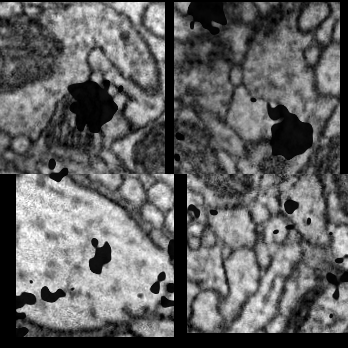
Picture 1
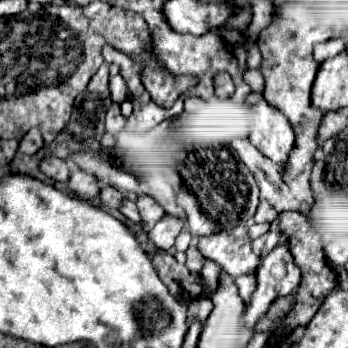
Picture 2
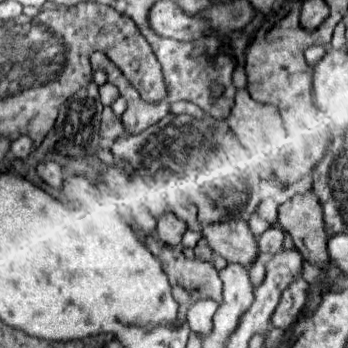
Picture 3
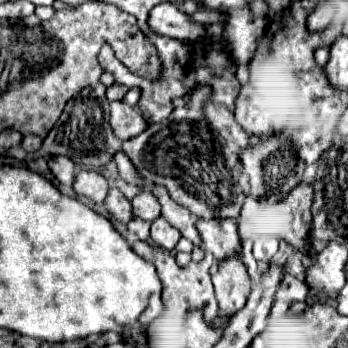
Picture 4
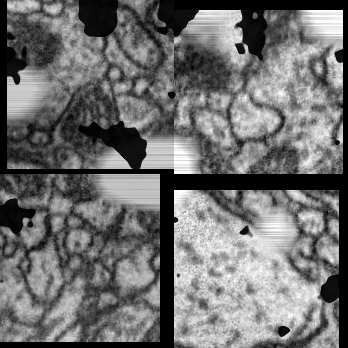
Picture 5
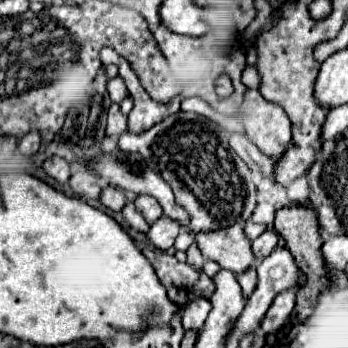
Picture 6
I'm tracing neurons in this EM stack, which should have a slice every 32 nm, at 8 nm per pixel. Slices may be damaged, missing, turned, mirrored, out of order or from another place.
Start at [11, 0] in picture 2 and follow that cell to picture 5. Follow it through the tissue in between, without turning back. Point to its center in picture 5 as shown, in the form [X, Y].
[25, 5]

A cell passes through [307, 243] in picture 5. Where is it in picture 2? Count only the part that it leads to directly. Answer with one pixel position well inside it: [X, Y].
[129, 208]

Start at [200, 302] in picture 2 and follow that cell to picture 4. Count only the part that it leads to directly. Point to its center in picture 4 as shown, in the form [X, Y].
[196, 337]

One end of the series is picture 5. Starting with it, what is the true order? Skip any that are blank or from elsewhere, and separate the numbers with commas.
5, 4, 1, 3, 6, 2

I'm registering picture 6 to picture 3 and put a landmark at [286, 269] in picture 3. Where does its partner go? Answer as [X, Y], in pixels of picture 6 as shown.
[278, 273]

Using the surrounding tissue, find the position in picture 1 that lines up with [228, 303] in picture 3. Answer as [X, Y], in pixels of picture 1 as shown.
[232, 292]

